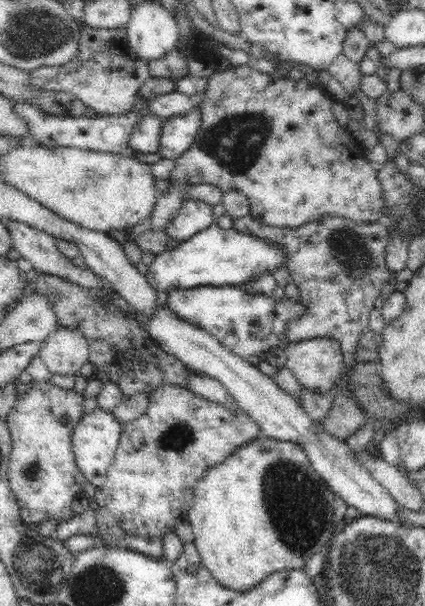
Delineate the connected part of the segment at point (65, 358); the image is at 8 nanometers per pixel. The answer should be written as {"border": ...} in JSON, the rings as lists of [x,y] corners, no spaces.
{"border":[[[59,326],[41,342],[39,356],[53,374],[74,376],[88,362],[88,346],[77,329]]]}

